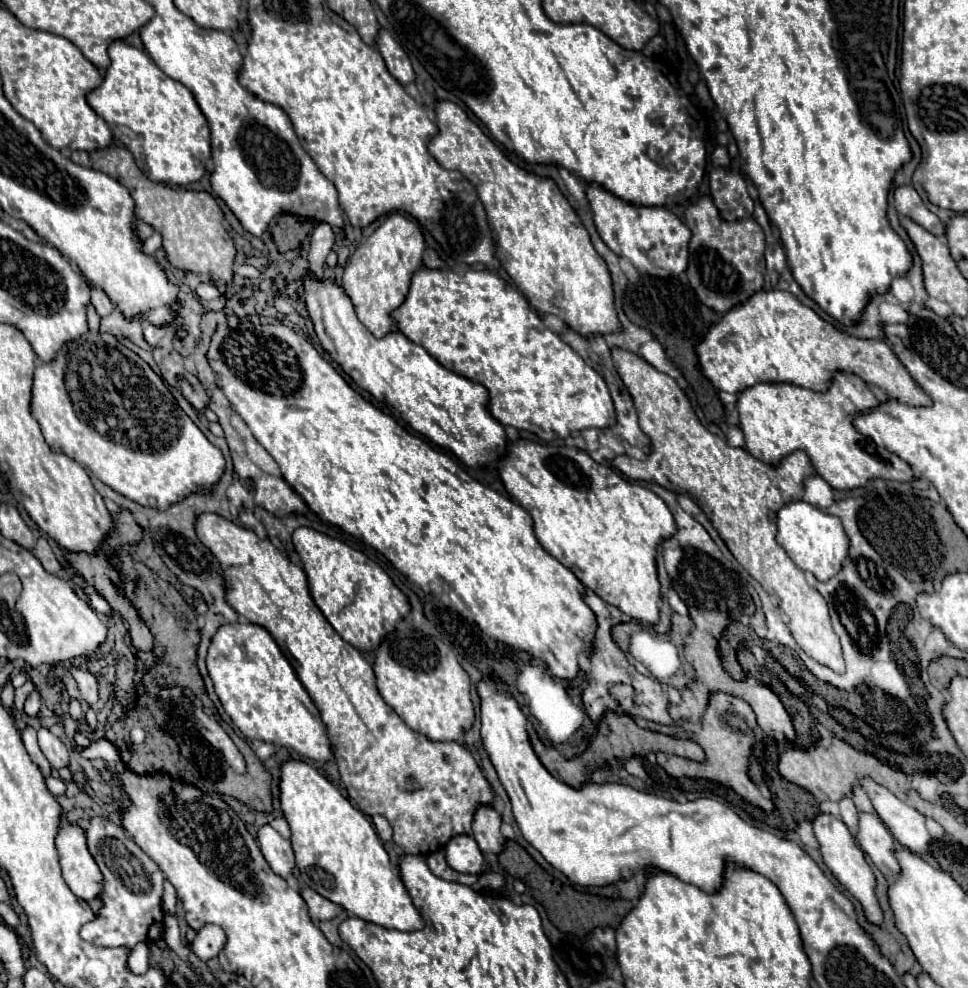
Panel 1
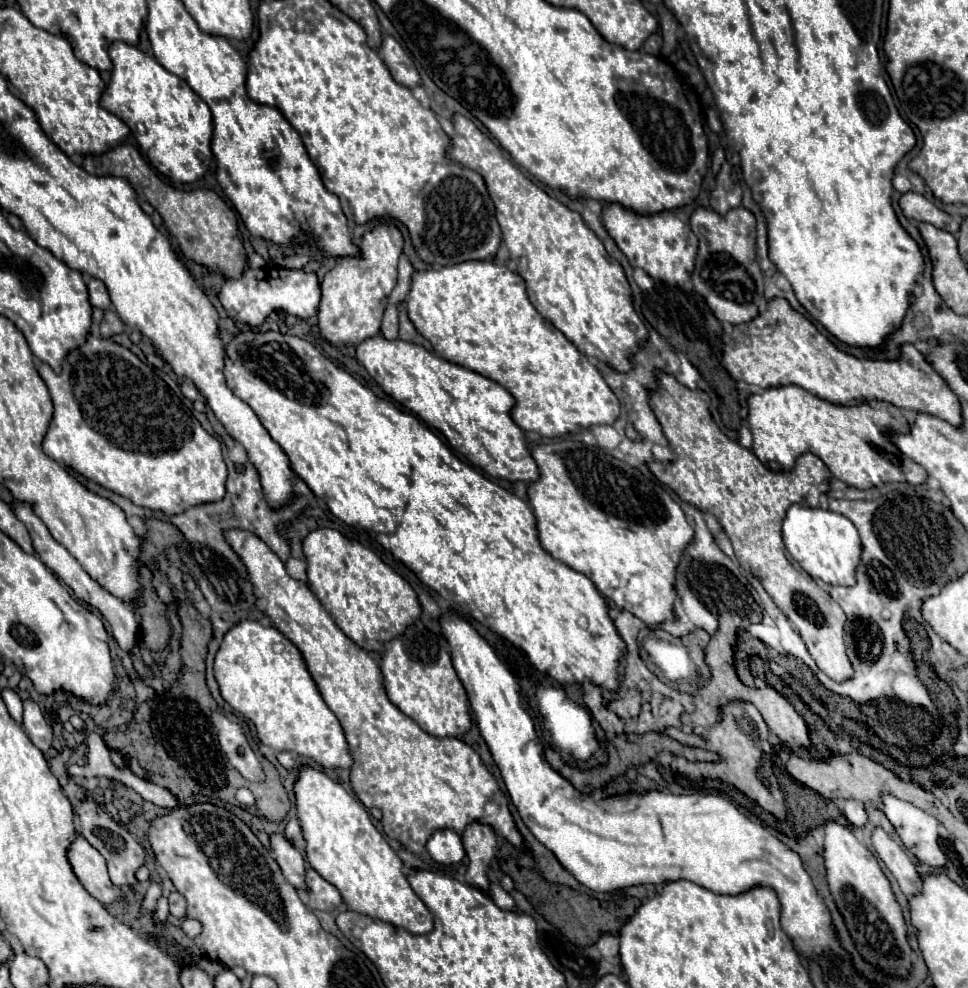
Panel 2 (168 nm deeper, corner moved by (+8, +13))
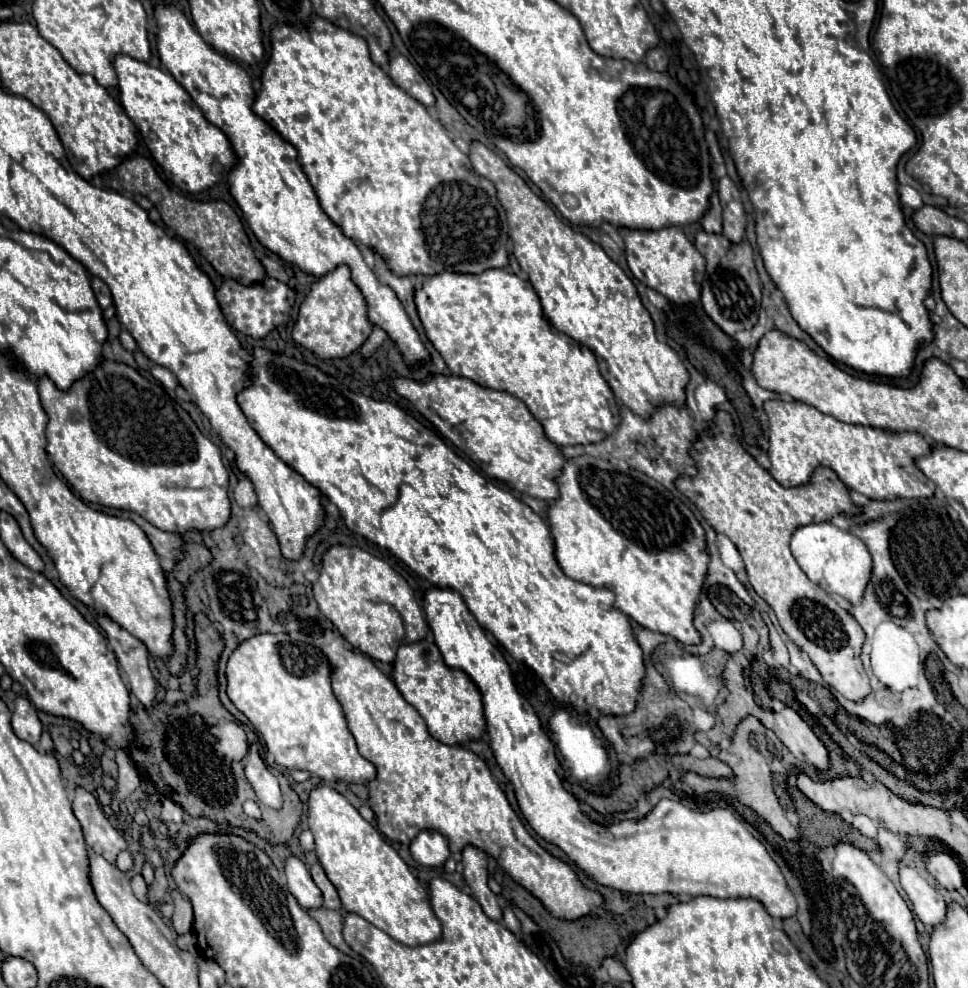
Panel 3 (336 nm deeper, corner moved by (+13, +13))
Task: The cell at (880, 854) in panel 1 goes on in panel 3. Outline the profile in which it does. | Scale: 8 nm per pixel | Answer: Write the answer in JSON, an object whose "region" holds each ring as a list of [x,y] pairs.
{"region":[[[901,864],[901,886],[913,902],[915,914],[925,924],[927,932],[943,924],[947,914],[947,902],[915,868]]]}

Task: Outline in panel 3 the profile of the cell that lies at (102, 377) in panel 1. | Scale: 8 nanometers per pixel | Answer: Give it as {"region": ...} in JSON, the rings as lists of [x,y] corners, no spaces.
{"region":[[[105,360],[97,370],[89,372],[85,376],[85,380],[77,380],[71,390],[67,392],[61,392],[55,388],[55,384],[49,380],[49,378],[41,378],[37,382],[39,386],[39,396],[41,396],[41,404],[43,404],[43,410],[47,412],[47,428],[45,428],[45,436],[47,436],[47,454],[51,456],[53,464],[57,466],[57,470],[65,476],[65,480],[79,492],[79,496],[87,502],[93,502],[93,504],[101,504],[101,506],[107,506],[107,508],[117,508],[117,510],[129,510],[129,512],[137,512],[139,516],[143,516],[149,524],[157,526],[159,530],[165,530],[165,532],[173,532],[173,534],[185,534],[185,532],[191,532],[191,530],[197,530],[197,532],[211,532],[215,528],[221,528],[227,524],[229,516],[231,516],[231,502],[229,502],[229,496],[227,496],[227,490],[229,490],[229,472],[227,468],[223,466],[221,462],[221,450],[201,434],[201,430],[195,426],[195,422],[191,420],[191,416],[173,400],[167,396],[167,392],[159,386],[159,384],[153,384],[149,382],[147,378],[143,378],[137,370],[129,368],[127,364],[119,364],[119,362],[109,362]]]}

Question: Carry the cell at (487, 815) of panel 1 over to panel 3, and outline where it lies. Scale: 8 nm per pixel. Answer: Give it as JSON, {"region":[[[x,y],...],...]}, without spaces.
{"region":[[[467,846],[463,850],[463,878],[471,888],[471,896],[481,904],[483,912],[491,918],[501,922],[503,914],[497,904],[497,896],[487,886],[487,854],[475,846]]]}

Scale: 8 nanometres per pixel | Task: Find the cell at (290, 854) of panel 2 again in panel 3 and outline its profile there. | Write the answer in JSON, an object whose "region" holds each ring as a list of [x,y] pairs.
{"region":[[[295,856],[287,858],[285,876],[287,876],[289,892],[297,898],[297,902],[303,908],[309,910],[309,908],[321,908],[323,906],[321,890],[317,888],[317,884],[313,882],[309,870],[305,868],[305,864],[299,858],[295,858]]]}

